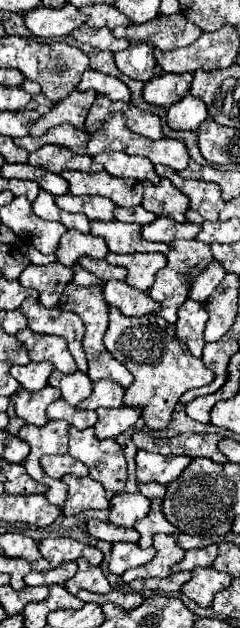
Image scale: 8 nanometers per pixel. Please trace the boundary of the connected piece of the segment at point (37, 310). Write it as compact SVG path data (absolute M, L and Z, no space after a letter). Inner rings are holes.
M24 300L20 306L20 312L28 318L28 328L36 334L54 334L62 336L68 342L68 350L76 360L76 366L80 372L88 372L86 366L86 354L82 350L82 336L84 336L84 324L82 320L72 314L64 312L60 308L44 308L38 300Z

